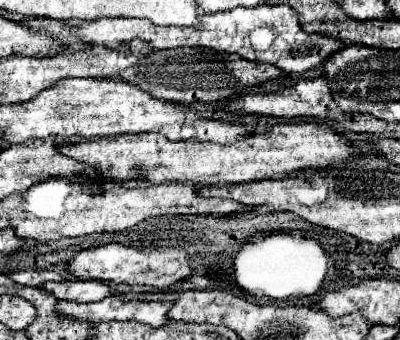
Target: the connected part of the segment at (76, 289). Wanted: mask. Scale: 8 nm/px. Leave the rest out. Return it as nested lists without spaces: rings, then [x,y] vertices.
[[[61,281],[61,283],[45,283],[47,291],[57,295],[57,299],[69,299],[69,301],[101,301],[105,297],[111,297],[115,291],[101,281]]]

